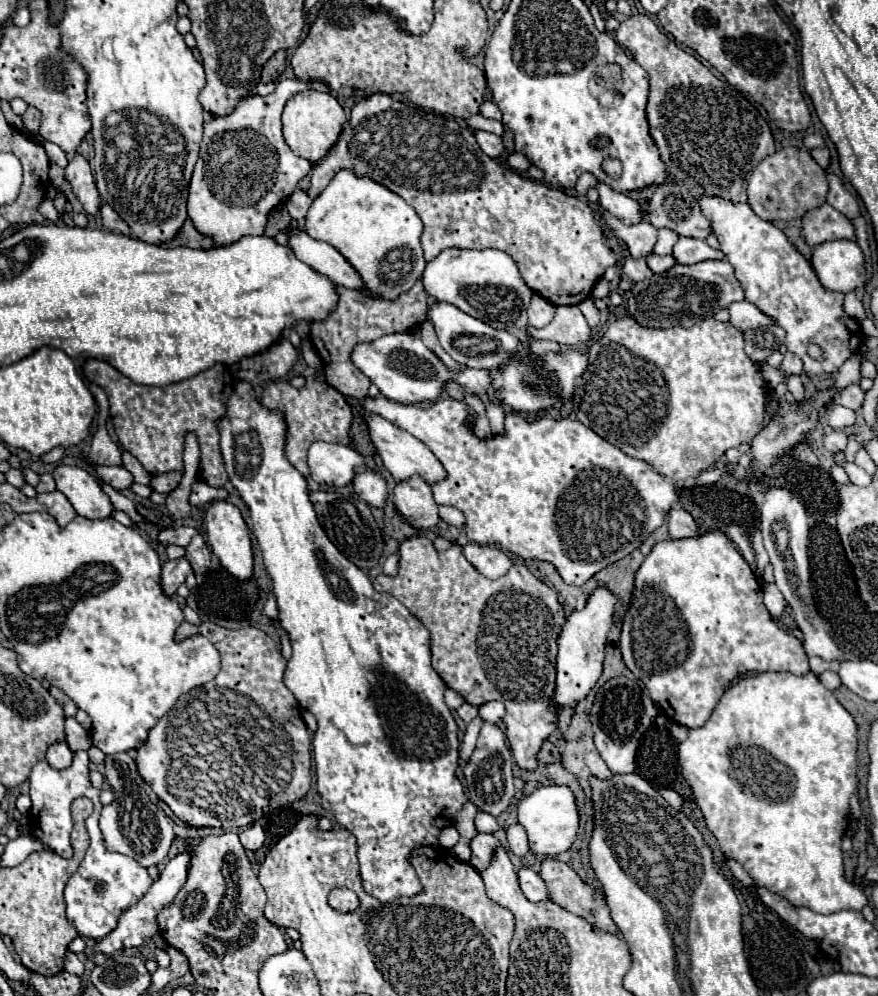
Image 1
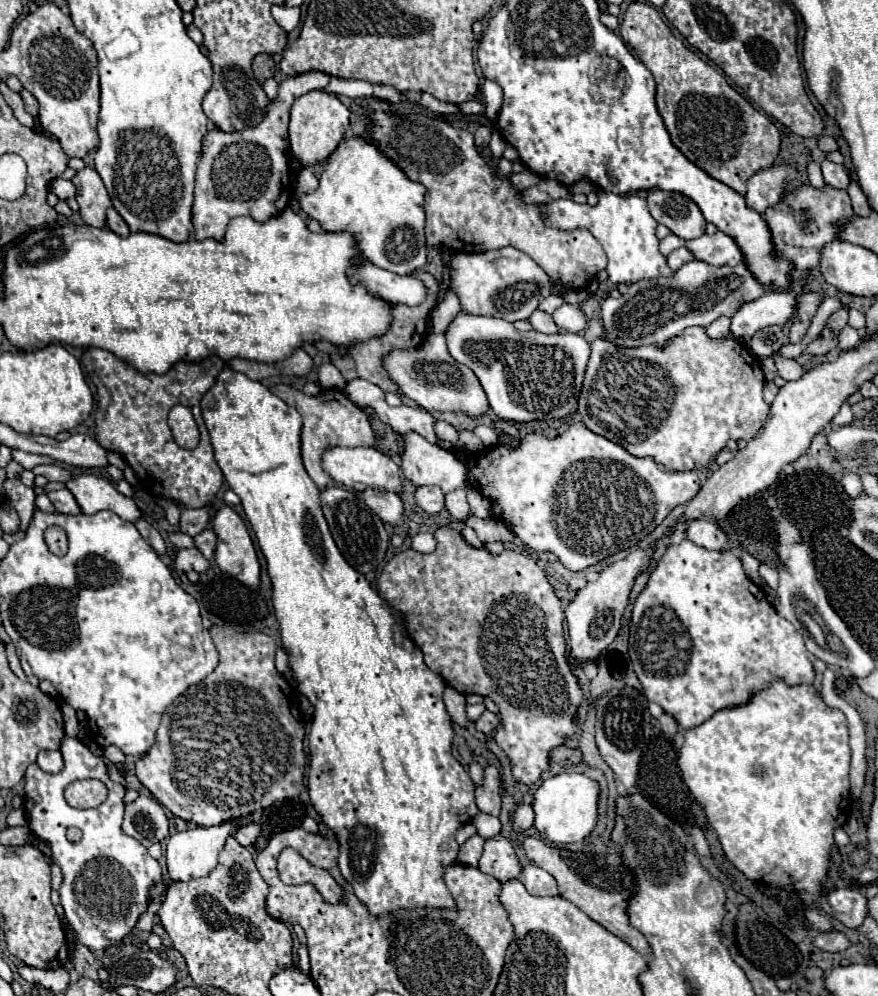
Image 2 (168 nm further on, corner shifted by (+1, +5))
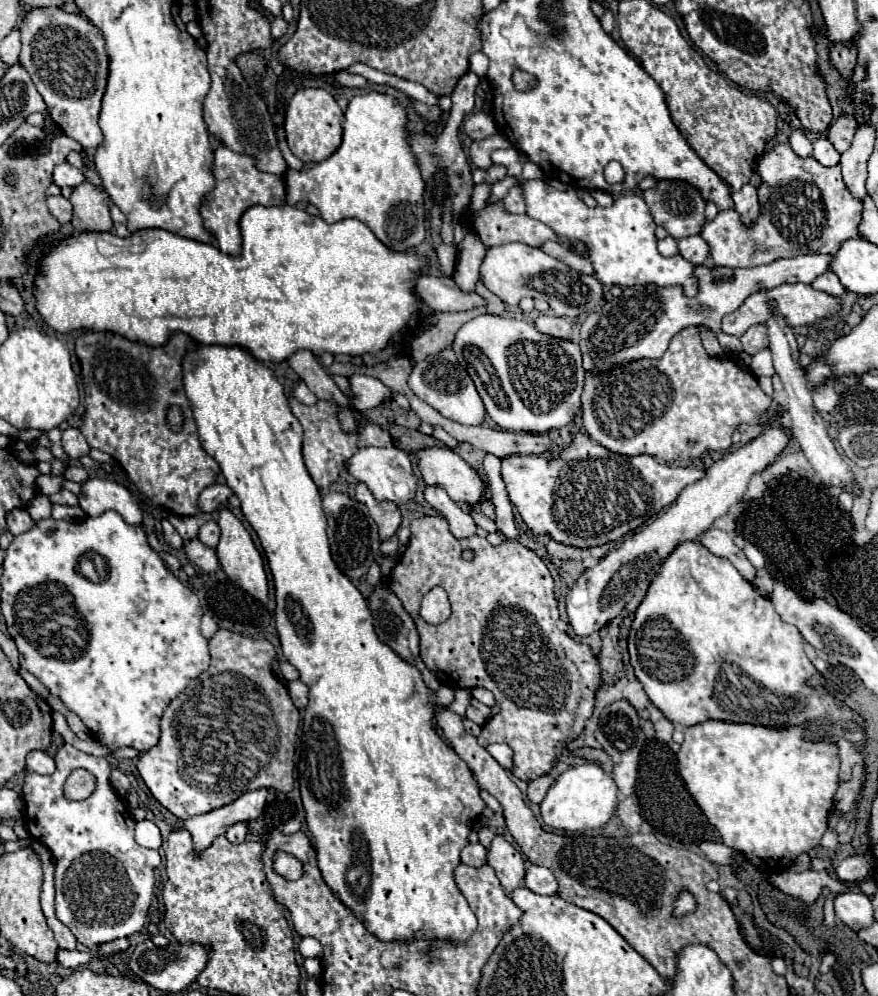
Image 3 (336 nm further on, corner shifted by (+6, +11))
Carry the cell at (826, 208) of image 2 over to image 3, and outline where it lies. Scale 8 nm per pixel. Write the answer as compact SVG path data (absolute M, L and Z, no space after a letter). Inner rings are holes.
M778 143L772 151L764 151L758 157L758 167L760 179L766 181L770 189L770 197L760 211L754 235L742 225L734 209L720 211L700 233L710 245L710 257L716 267L756 267L782 257L810 253L834 255L842 241L860 237L858 223L862 217L862 201L846 187L840 165L824 167L814 157L798 157L788 143Z

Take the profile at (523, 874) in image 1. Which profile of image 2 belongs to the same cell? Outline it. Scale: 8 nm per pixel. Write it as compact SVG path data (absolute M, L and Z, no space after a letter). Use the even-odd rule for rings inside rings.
M525 865L521 873L521 881L531 895L559 895L557 881L537 865Z

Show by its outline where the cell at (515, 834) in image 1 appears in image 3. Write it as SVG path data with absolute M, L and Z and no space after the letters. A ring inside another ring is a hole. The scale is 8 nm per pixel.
M542 775L538 779L532 779L528 783L528 797L532 803L540 803L544 799L544 793L552 787L552 781L556 781L552 775Z

